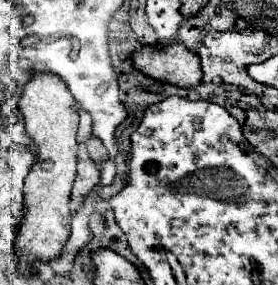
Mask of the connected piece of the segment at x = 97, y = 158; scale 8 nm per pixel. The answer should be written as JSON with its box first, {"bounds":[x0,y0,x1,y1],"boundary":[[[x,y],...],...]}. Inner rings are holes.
{"bounds":[85,137,107,167],"boundary":[[[89,137],[89,141],[85,143],[85,147],[87,147],[89,157],[91,157],[99,167],[101,167],[101,165],[105,163],[105,157],[107,157],[107,151],[105,151],[103,143],[101,143],[99,139],[95,139],[95,137]]]}

